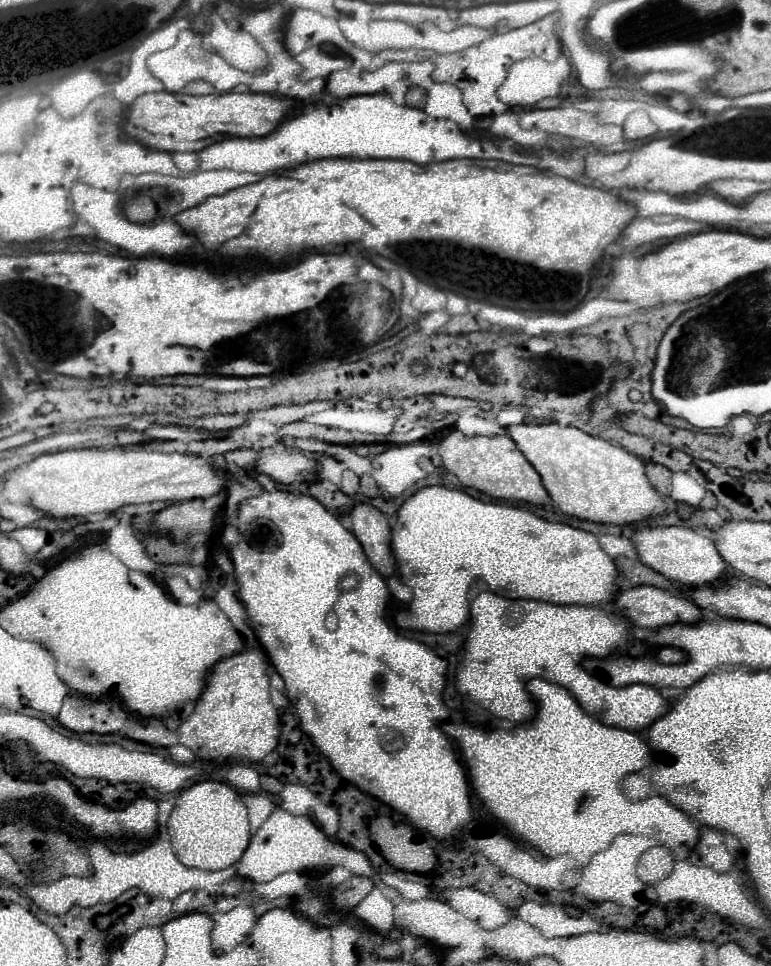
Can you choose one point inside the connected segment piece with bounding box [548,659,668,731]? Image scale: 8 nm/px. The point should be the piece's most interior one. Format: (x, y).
(632, 708)

